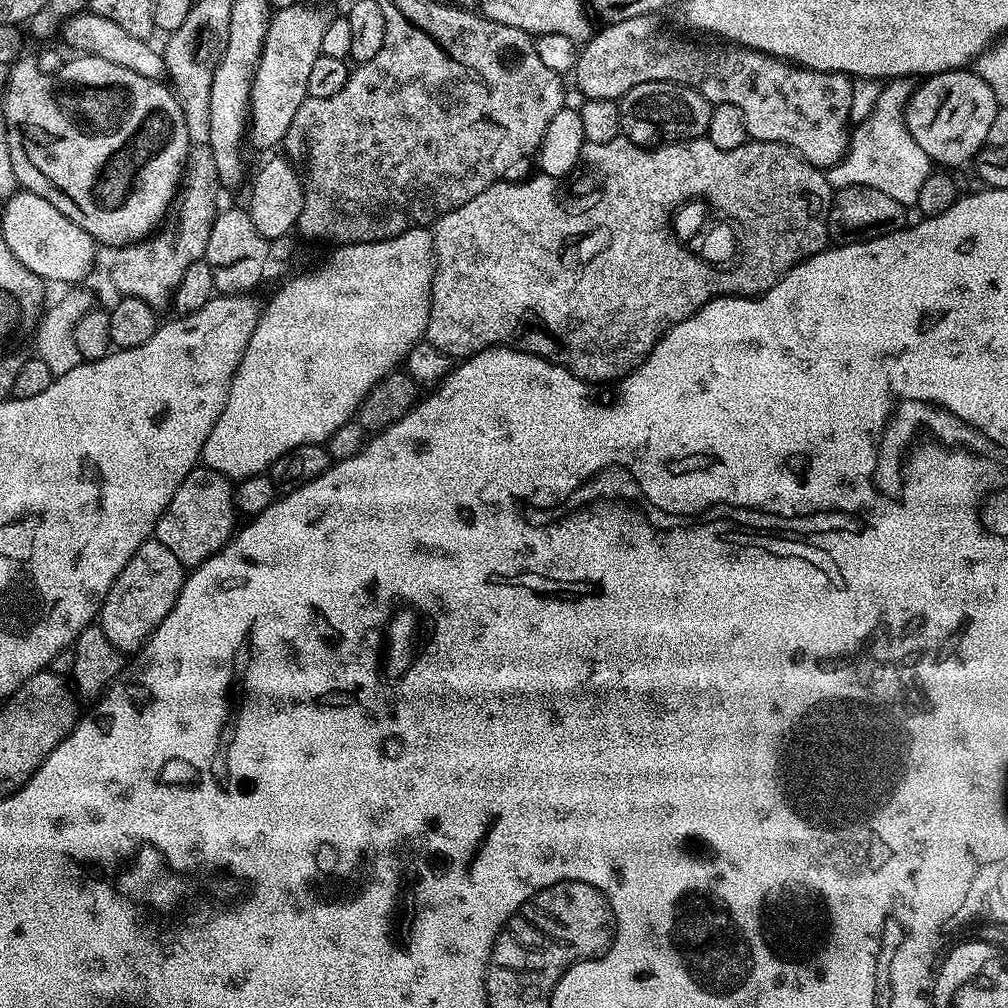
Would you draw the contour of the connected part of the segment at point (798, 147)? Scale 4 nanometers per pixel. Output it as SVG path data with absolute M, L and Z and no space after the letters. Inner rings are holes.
M659 15L626 18L617 24L604 24L601 32L599 29L588 39L587 44L579 49L574 69L576 84L584 100L619 101L620 97L642 82L665 80L685 84L695 92L700 92L711 105L738 106L738 110L742 110L742 118L746 118L746 130L751 139L785 144L815 168L827 170L848 153L852 80L843 72L819 72L802 68L799 64L720 38L691 40L688 36L671 32L660 20L663 19Z

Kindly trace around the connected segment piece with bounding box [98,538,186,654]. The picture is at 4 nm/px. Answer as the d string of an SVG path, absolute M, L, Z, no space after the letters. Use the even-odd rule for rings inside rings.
M154 538L144 541L134 558L123 568L111 584L100 608L98 627L118 651L135 654L152 637L152 631L170 614L184 585L186 569L166 546Z

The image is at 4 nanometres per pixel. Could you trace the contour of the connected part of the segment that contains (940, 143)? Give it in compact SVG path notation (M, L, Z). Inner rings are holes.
M953 70L940 72L937 76L921 79L915 85L908 104L904 107L904 121L918 146L926 150L928 159L933 165L943 166L948 170L956 170L959 164L971 161L980 155L981 148L986 145L986 133L994 122L994 114L998 105L994 90L986 86L986 82L974 70Z

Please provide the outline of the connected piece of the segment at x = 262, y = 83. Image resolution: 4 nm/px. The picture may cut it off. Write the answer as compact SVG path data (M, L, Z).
M294 2L285 8L277 8L273 11L272 20L268 23L266 42L262 48L260 62L256 67L256 73L252 79L252 102L250 105L250 140L260 148L272 148L283 141L286 130L290 130L290 122L294 122L294 114L298 114L298 106L307 100L308 87L306 82L315 60L320 57L322 50L322 38L326 35L326 26L329 17L323 16L316 8L308 4Z

